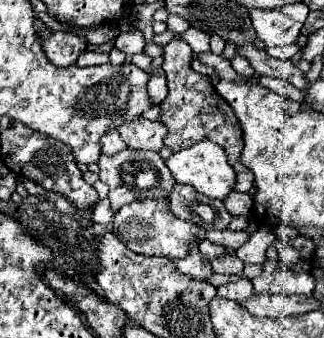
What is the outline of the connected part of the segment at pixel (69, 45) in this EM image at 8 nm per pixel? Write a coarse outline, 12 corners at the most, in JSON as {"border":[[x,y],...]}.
{"border":[[45,29],[43,51],[57,67],[69,67],[87,51],[71,31]]}

